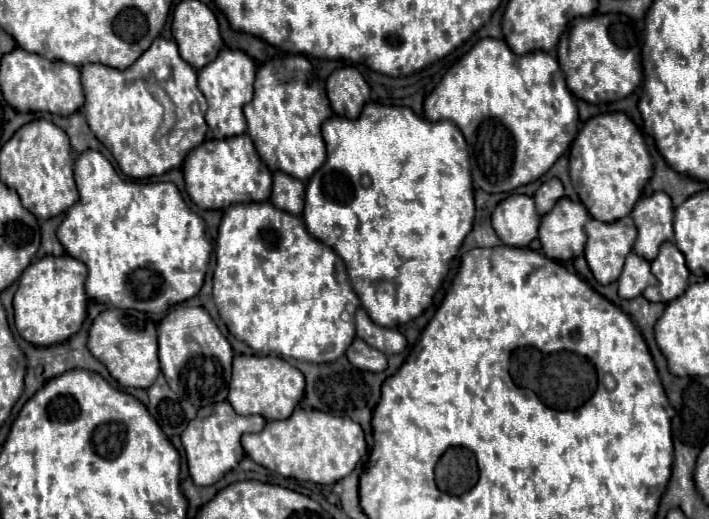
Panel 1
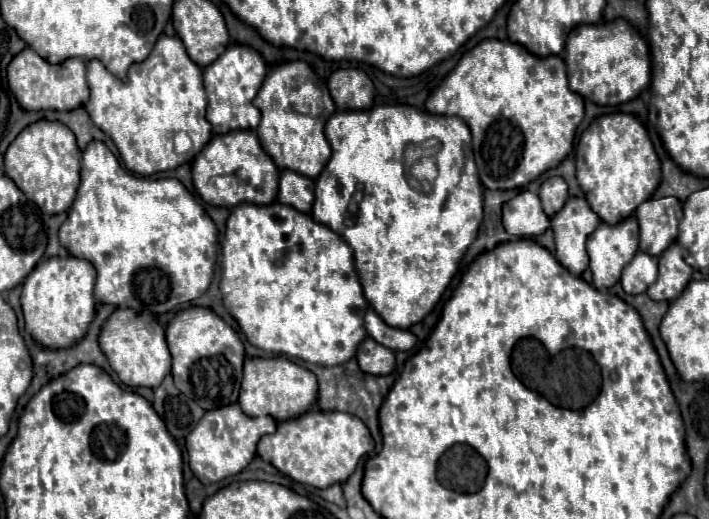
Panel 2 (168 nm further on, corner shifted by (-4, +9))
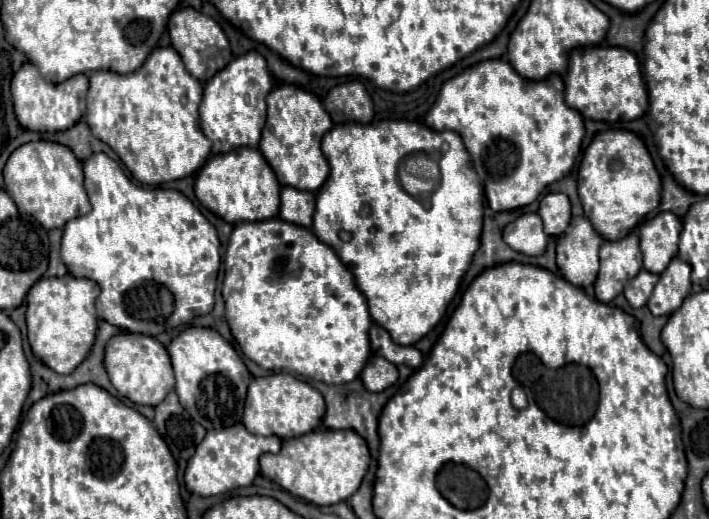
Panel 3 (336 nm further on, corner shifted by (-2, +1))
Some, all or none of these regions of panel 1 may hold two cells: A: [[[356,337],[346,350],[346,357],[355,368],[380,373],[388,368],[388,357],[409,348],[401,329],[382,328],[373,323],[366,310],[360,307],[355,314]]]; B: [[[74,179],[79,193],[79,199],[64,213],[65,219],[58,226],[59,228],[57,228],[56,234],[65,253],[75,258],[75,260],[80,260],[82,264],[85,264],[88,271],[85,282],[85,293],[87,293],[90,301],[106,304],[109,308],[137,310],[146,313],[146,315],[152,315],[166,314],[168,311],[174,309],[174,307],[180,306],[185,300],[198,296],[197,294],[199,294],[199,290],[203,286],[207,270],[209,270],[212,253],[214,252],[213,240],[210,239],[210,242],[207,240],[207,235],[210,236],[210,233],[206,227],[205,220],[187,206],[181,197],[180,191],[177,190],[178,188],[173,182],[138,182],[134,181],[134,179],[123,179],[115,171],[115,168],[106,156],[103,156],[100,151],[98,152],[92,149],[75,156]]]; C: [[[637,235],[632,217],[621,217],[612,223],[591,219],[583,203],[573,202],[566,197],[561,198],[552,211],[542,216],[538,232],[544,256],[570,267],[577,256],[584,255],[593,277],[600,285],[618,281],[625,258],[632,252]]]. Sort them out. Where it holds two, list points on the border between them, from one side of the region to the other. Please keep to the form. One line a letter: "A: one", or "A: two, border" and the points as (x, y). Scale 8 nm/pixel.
A: two, border (355, 337), (359, 337), (388, 356)
B: one
C: two, border (591, 219), (584, 226), (584, 234), (586, 236), (583, 248), (584, 254)

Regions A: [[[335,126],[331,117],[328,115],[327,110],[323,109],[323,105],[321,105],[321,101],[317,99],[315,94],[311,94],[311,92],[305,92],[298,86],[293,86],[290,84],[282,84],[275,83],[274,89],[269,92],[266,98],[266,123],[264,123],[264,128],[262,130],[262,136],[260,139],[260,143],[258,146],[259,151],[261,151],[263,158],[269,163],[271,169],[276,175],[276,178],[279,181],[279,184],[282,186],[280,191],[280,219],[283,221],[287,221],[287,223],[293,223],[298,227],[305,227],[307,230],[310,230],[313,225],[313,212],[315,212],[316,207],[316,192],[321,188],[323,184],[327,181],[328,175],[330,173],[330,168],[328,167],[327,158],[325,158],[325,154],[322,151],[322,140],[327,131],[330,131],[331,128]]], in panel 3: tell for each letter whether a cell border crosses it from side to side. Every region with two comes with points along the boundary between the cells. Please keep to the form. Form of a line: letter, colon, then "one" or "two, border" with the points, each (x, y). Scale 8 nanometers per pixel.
A: two, border (282, 186), (288, 185), (314, 193)

